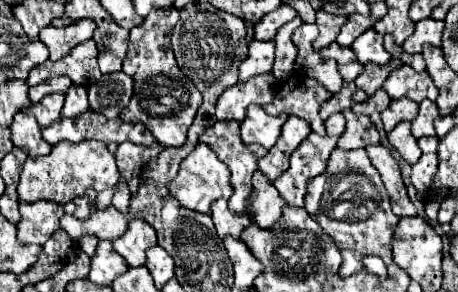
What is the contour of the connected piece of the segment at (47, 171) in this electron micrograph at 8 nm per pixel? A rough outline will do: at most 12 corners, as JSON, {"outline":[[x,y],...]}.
{"outline":[[68,140],[28,158],[18,198],[66,204],[114,188],[104,142]]}

